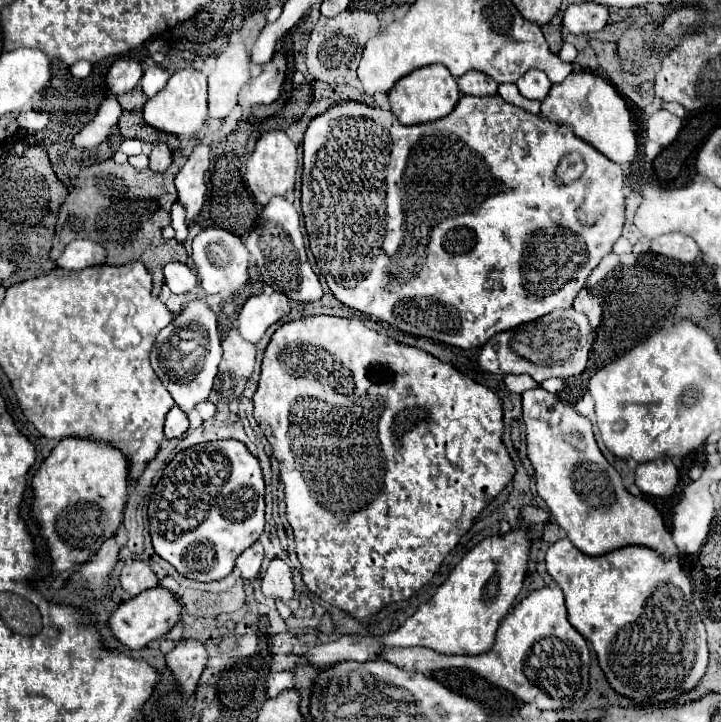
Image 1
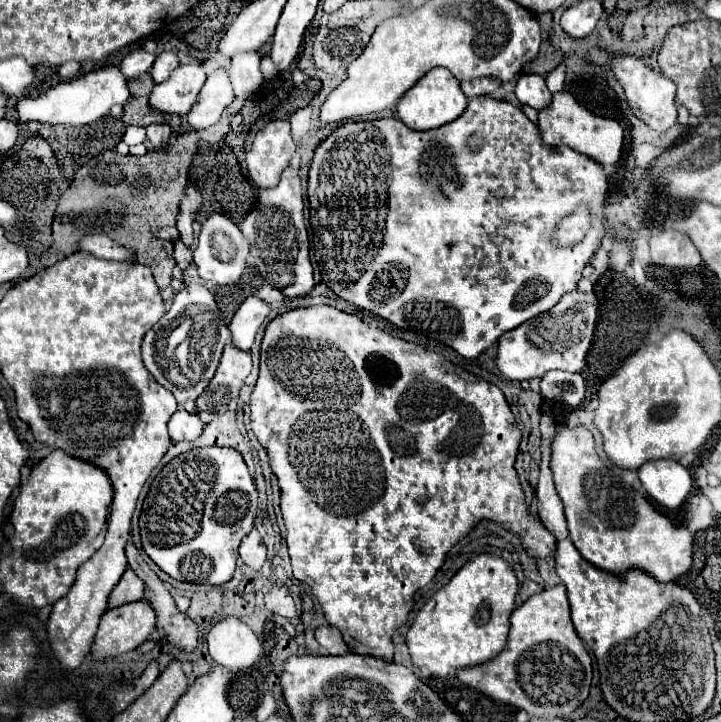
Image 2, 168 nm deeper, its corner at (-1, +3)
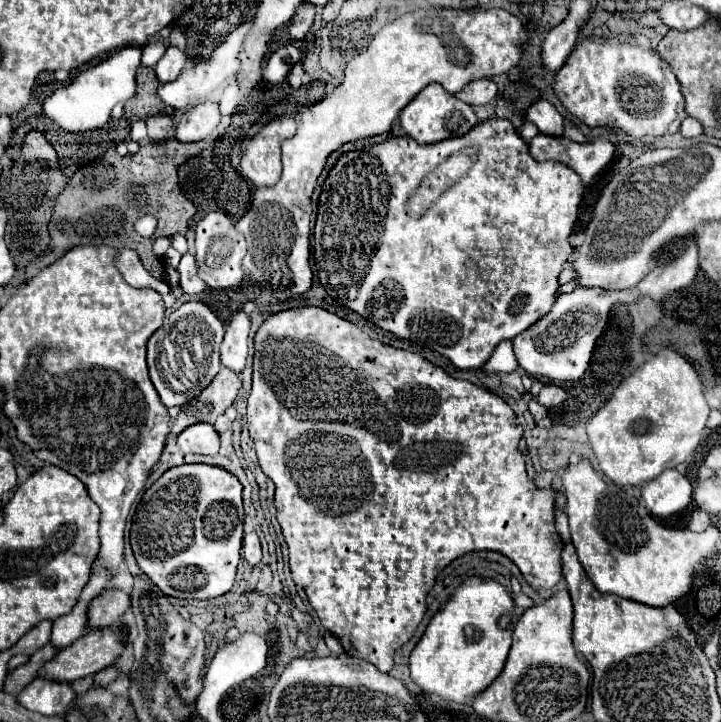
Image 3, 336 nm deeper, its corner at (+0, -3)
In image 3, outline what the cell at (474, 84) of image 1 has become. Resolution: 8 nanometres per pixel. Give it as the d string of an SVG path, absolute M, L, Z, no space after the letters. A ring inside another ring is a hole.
M474 80L464 86L458 94L458 100L474 106L474 104L488 104L496 98L496 84L492 80Z

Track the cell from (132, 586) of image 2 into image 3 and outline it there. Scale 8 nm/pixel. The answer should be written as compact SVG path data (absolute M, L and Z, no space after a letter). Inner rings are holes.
M108 588L92 600L88 608L88 624L94 628L120 624L126 610L130 608L130 596L120 588Z

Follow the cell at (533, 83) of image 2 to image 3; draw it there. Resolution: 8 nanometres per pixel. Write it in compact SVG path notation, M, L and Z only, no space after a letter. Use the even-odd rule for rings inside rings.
M538 100L526 108L526 118L538 126L542 134L550 136L562 136L562 124L564 118L560 112L548 102L548 100Z

